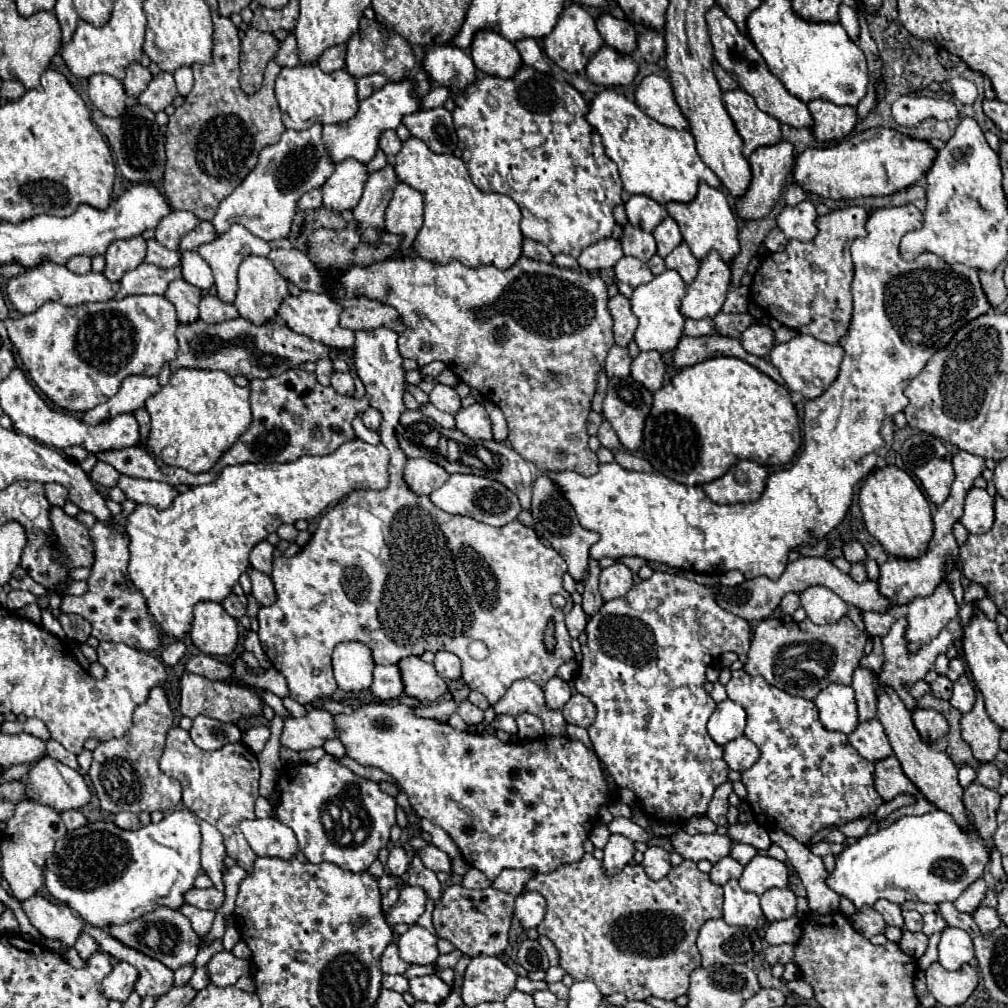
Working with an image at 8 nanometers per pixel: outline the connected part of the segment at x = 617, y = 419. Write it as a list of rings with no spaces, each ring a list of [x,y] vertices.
[[[609,378],[603,400],[603,416],[611,422],[621,444],[637,450],[643,440],[643,422],[653,404],[653,396],[645,386],[629,378]]]

